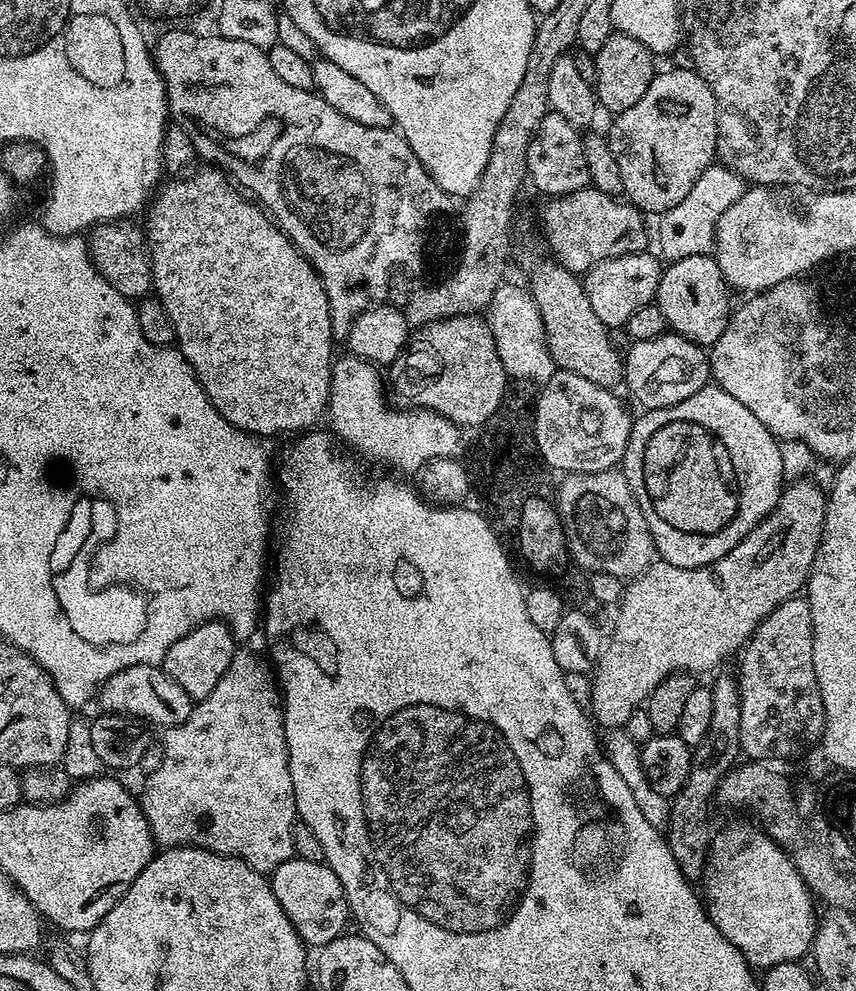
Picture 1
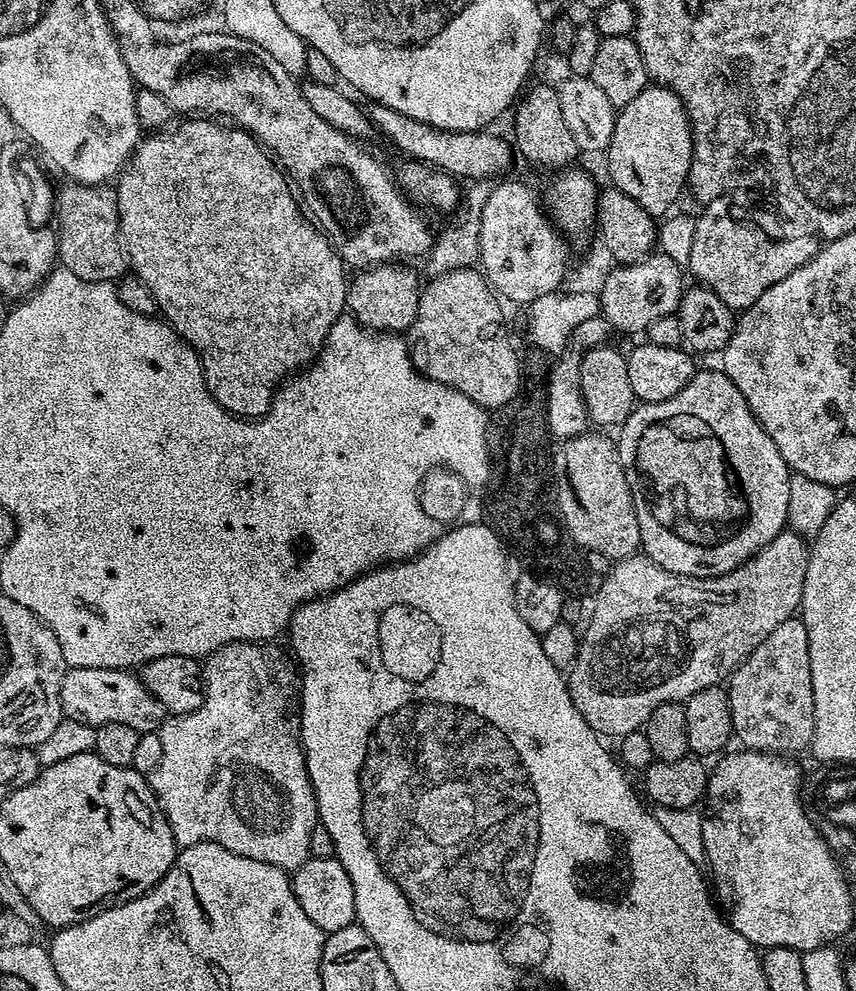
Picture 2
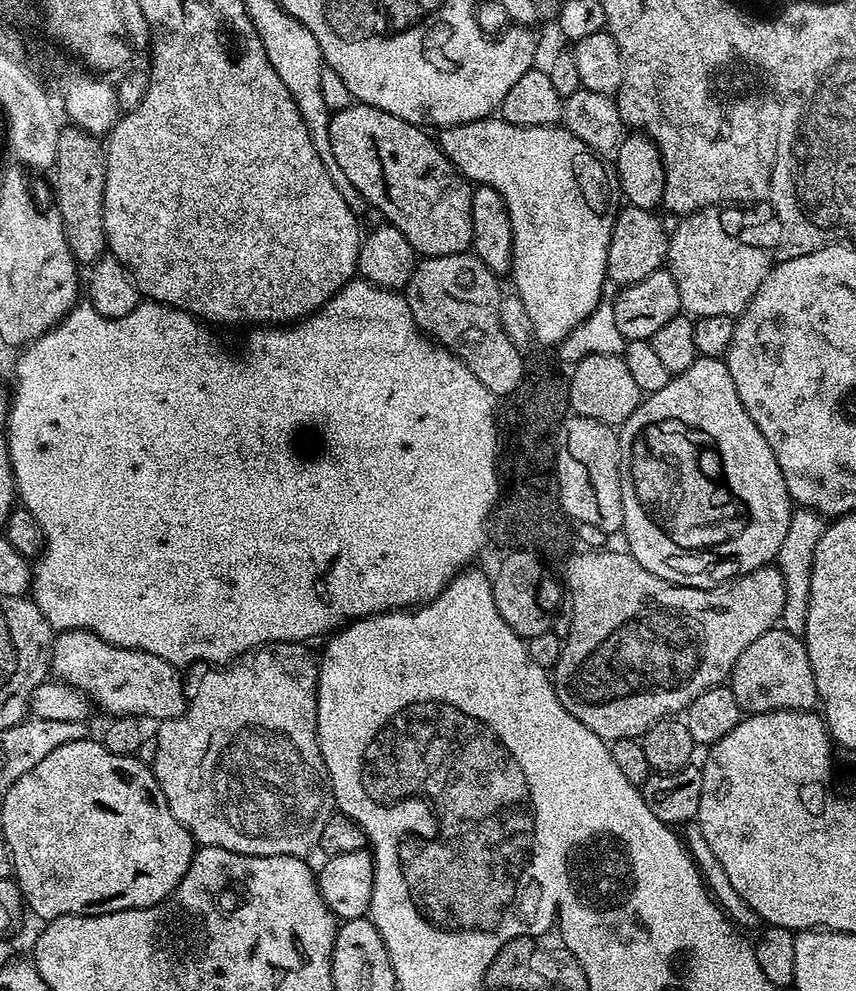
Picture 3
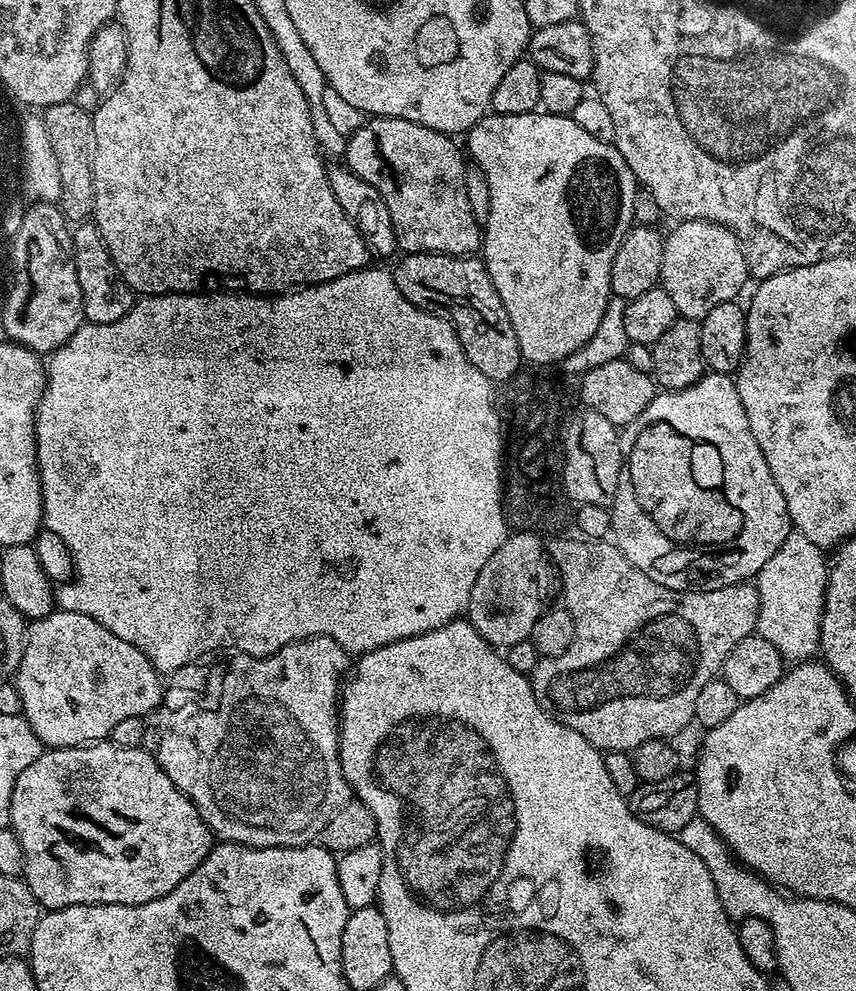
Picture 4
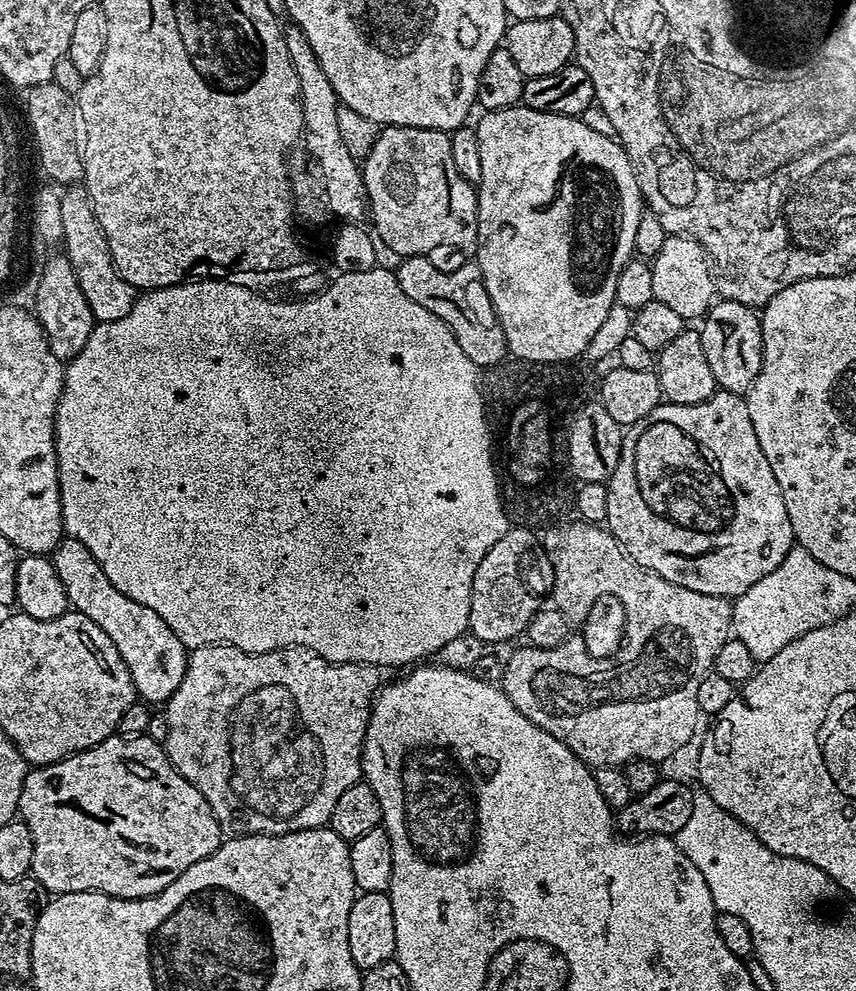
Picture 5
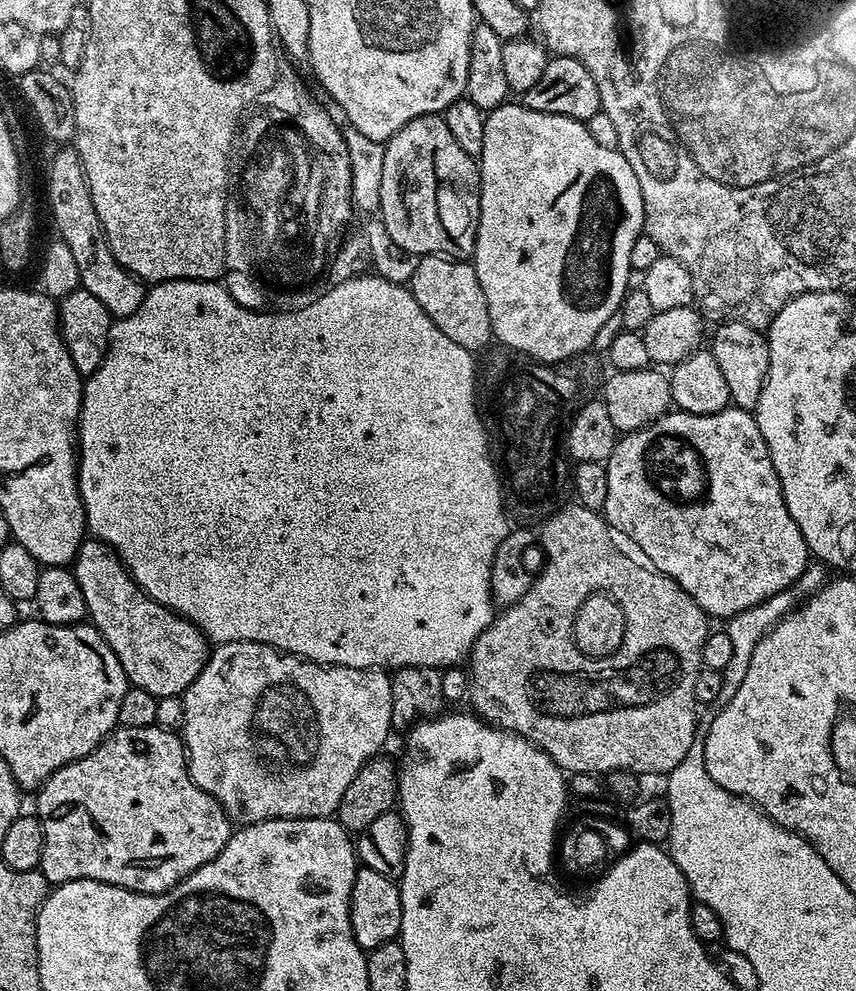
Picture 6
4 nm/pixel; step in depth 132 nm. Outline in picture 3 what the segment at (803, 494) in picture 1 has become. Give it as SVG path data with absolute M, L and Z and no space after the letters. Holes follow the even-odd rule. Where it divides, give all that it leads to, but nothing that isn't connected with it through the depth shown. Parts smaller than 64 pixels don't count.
M591 550L587 556L577 556L572 564L572 596L576 596L576 616L573 618L574 626L572 630L572 640L566 638L560 646L560 657L557 664L551 669L552 685L556 687L558 702L586 726L586 730L594 730L598 738L605 742L630 738L631 740L643 737L644 731L654 722L667 720L683 713L706 690L723 685L732 675L734 662L738 662L738 654L750 646L750 642L762 638L766 630L777 627L781 623L784 603L786 602L786 586L784 576L776 566L765 566L748 572L745 576L737 576L735 580L725 583L723 586L715 588L683 588L677 584L666 582L658 578L658 574L650 574L646 566L642 566L633 556L629 556L627 551L612 552L613 550Z

